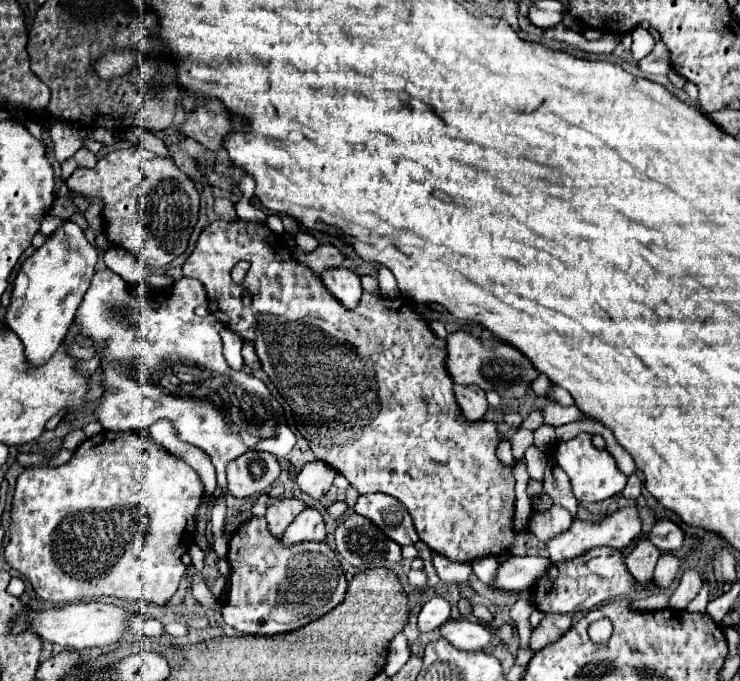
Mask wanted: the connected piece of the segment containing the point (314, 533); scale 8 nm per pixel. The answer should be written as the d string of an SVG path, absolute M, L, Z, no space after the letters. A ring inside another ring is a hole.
M316 507L304 509L286 529L286 537L282 537L282 541L286 545L300 541L326 541L326 523L322 511Z

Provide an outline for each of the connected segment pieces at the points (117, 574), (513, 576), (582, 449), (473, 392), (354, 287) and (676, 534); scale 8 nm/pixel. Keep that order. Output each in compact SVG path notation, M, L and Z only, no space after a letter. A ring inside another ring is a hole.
M102 431L86 439L74 451L68 463L58 467L48 467L48 465L28 467L18 477L16 491L12 497L12 511L10 511L10 541L4 549L6 563L32 583L40 599L50 603L74 603L86 597L120 597L120 599L132 599L132 601L144 599L156 605L164 605L178 589L178 583L186 571L186 565L182 563L182 555L188 551L188 545L192 543L192 537L194 537L194 515L202 505L202 493L204 489L198 473L194 473L194 469L190 469L186 461L182 461L180 457L174 457L170 451L150 441L150 437L142 435L140 431L118 431L118 433Z
M510 555L500 563L494 587L508 589L508 591L522 591L522 589L534 587L534 581L538 581L538 577L542 577L542 573L548 567L550 567L550 561L546 557Z
M580 433L570 441L560 441L554 447L554 461L566 471L572 483L572 491L576 499L582 501L604 501L626 487L628 477L618 469L614 457L606 449L596 449L592 445L590 433Z
M456 385L454 393L468 421L478 421L484 417L488 409L488 401L486 401L486 393L478 385Z
M346 267L326 269L326 273L322 273L322 281L330 289L330 293L334 293L334 297L342 301L342 305L346 305L348 309L358 305L362 287L360 287L360 277L354 271Z
M658 519L650 531L650 541L660 551L678 551L684 545L684 531L670 519Z

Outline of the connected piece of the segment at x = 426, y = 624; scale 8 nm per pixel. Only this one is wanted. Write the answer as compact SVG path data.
M440 595L430 597L424 603L424 607L422 607L420 615L418 615L418 629L422 633L438 629L440 625L444 625L450 619L450 611L452 611L452 607L444 597L440 597Z

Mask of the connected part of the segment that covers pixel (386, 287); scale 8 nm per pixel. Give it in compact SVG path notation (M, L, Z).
M382 265L378 267L378 283L380 283L380 293L382 293L382 297L389 299L398 297L400 289L398 289L398 285L396 285L396 279L394 279L394 275L392 275L388 269L384 269Z

